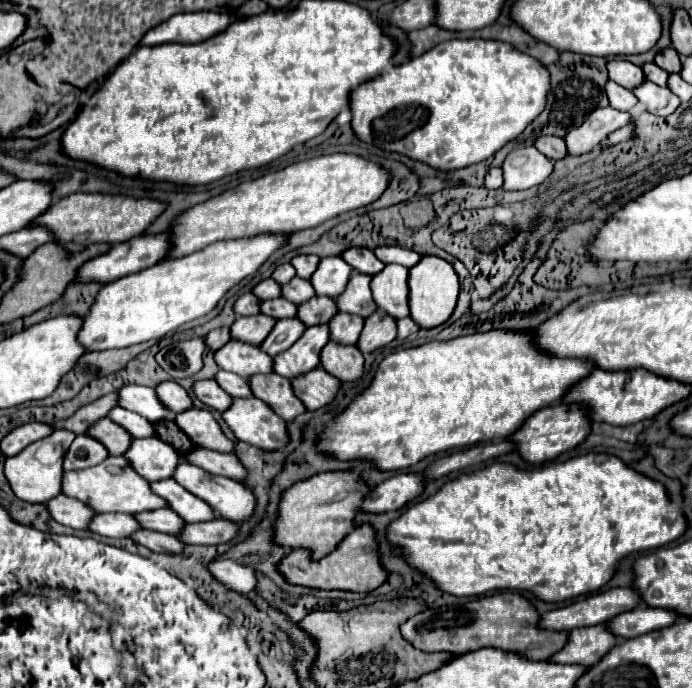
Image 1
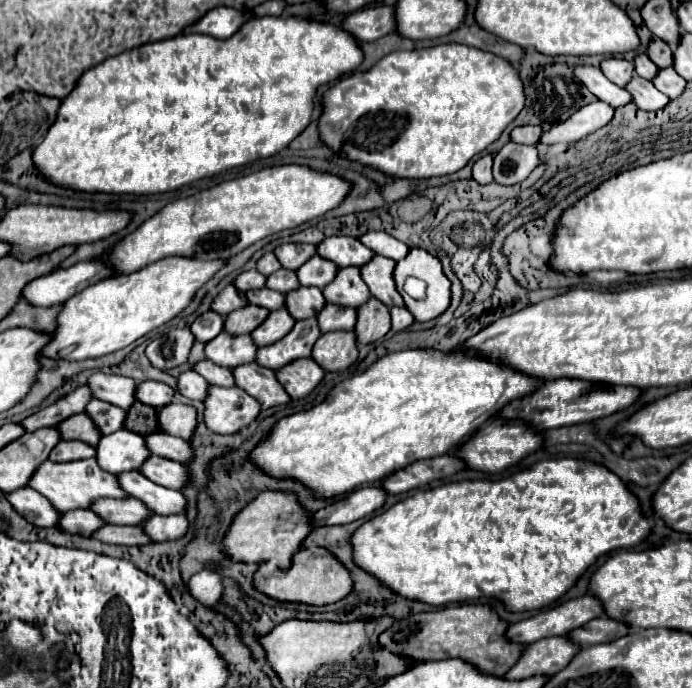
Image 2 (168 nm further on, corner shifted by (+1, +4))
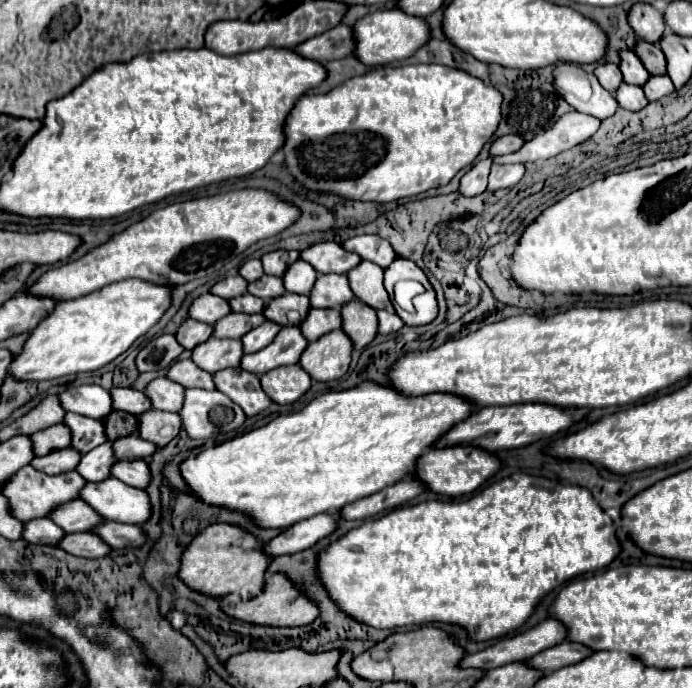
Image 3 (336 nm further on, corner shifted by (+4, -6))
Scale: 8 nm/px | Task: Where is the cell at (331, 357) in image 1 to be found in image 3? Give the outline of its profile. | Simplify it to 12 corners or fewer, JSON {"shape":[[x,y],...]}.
{"shape":[[342,329],[304,349],[300,367],[316,381],[348,371],[352,341]]}

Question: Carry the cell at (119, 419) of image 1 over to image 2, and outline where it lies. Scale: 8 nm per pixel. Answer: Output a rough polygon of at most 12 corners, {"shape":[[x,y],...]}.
{"shape":[[99,399],[85,411],[103,435],[123,429],[127,411]]}

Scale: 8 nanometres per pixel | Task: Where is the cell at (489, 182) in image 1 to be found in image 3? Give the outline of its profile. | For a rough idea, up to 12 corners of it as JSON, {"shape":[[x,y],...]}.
{"shape":[[490,159],[478,161],[460,179],[458,193],[480,195],[488,185]]}

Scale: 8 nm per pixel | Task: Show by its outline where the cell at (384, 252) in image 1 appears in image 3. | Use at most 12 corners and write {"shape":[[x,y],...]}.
{"shape":[[358,235],[342,245],[382,269],[396,259],[378,235]]}

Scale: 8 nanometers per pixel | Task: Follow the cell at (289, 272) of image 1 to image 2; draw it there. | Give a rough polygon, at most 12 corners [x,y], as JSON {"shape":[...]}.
{"shape":[[265,253],[257,261],[257,271],[269,277],[279,271],[275,253]]}

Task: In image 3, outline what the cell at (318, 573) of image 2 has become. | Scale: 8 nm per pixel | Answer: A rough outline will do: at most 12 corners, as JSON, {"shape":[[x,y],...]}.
{"shape":[[280,573],[260,595],[222,611],[268,627],[300,627],[318,607]]}

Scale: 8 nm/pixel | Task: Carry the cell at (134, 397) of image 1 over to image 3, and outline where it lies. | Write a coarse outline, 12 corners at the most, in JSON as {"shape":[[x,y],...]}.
{"shape":[[100,385],[58,393],[64,411],[104,419],[112,399]]}

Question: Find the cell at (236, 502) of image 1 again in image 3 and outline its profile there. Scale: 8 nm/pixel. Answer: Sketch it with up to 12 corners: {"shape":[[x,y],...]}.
{"shape":[[144,459],[116,461],[112,477],[144,489],[150,483]]}

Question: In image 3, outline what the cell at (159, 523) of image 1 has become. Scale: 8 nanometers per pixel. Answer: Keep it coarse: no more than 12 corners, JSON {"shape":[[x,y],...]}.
{"shape":[[80,499],[56,507],[50,519],[64,533],[92,531],[104,521]]}

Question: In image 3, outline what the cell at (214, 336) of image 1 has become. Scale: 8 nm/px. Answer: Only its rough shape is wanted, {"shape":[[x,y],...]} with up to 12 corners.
{"shape":[[186,319],[176,331],[184,349],[212,337],[208,323]]}

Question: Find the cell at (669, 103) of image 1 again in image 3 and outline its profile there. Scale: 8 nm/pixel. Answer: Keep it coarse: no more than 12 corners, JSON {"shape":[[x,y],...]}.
{"shape":[[622,83],[614,93],[618,105],[640,111],[648,105],[642,87]]}

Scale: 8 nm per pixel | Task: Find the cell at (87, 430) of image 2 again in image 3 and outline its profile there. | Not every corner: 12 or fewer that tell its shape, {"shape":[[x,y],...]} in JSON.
{"shape":[[60,423],[30,435],[34,455],[70,447],[70,429]]}

